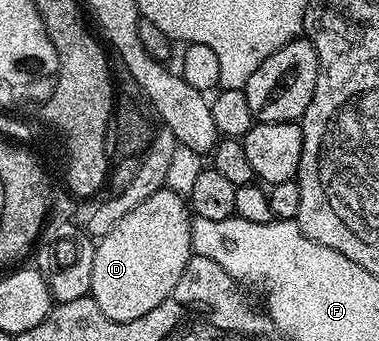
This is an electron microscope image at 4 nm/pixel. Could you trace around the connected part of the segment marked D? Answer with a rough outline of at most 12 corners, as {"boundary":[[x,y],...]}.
{"boundary":[[167,186],[99,237],[98,310],[134,322],[193,256],[190,205]]}

